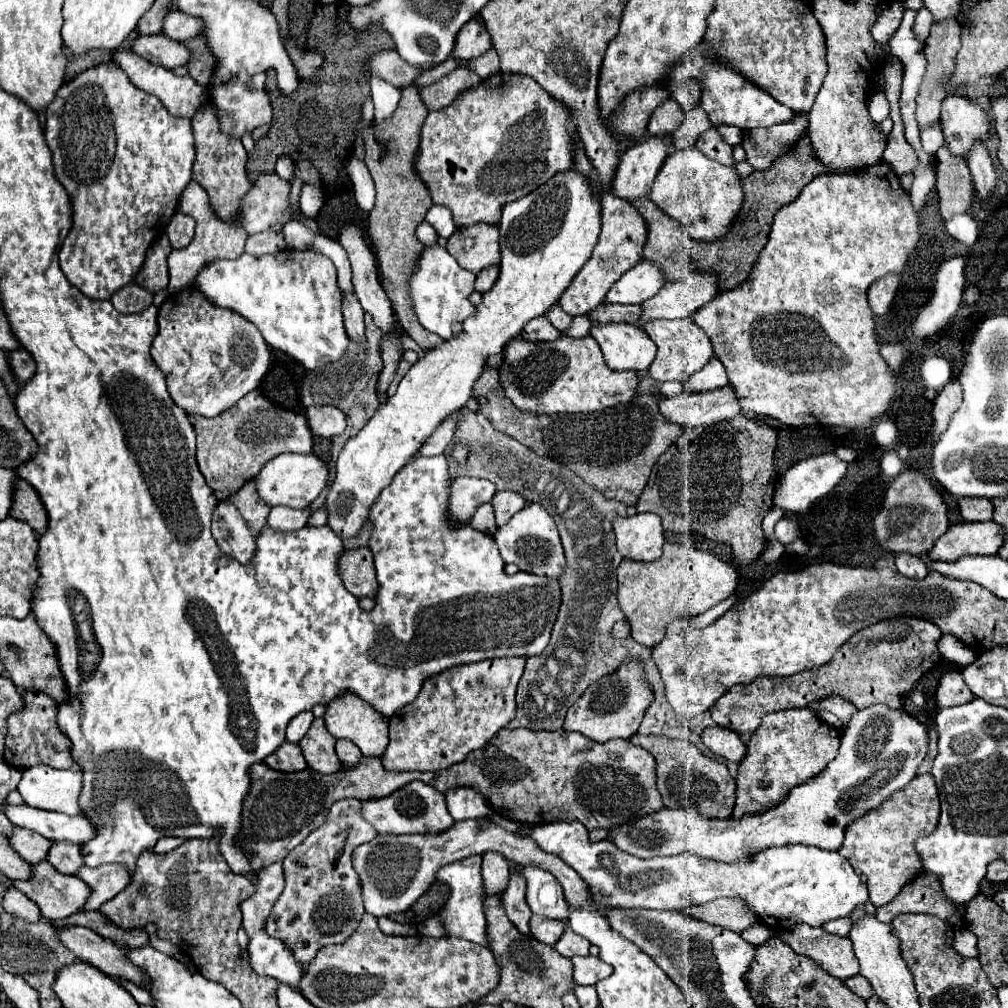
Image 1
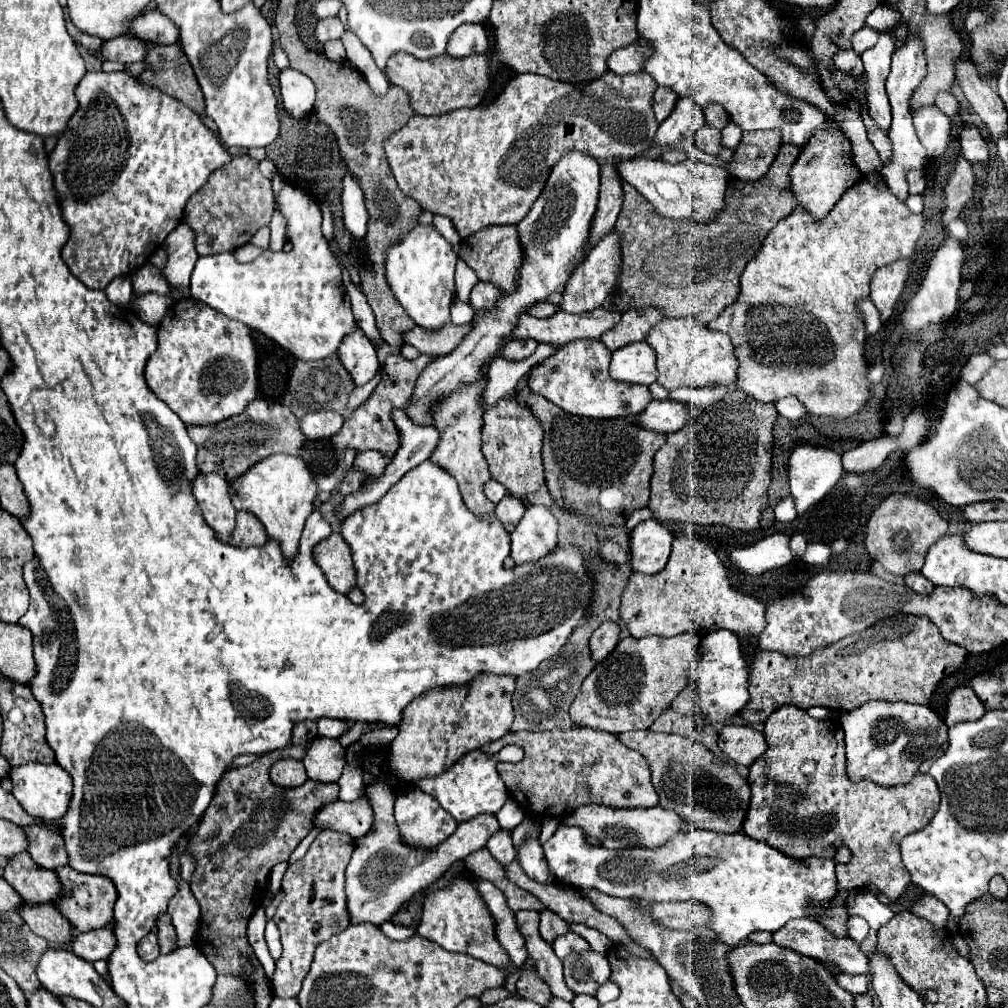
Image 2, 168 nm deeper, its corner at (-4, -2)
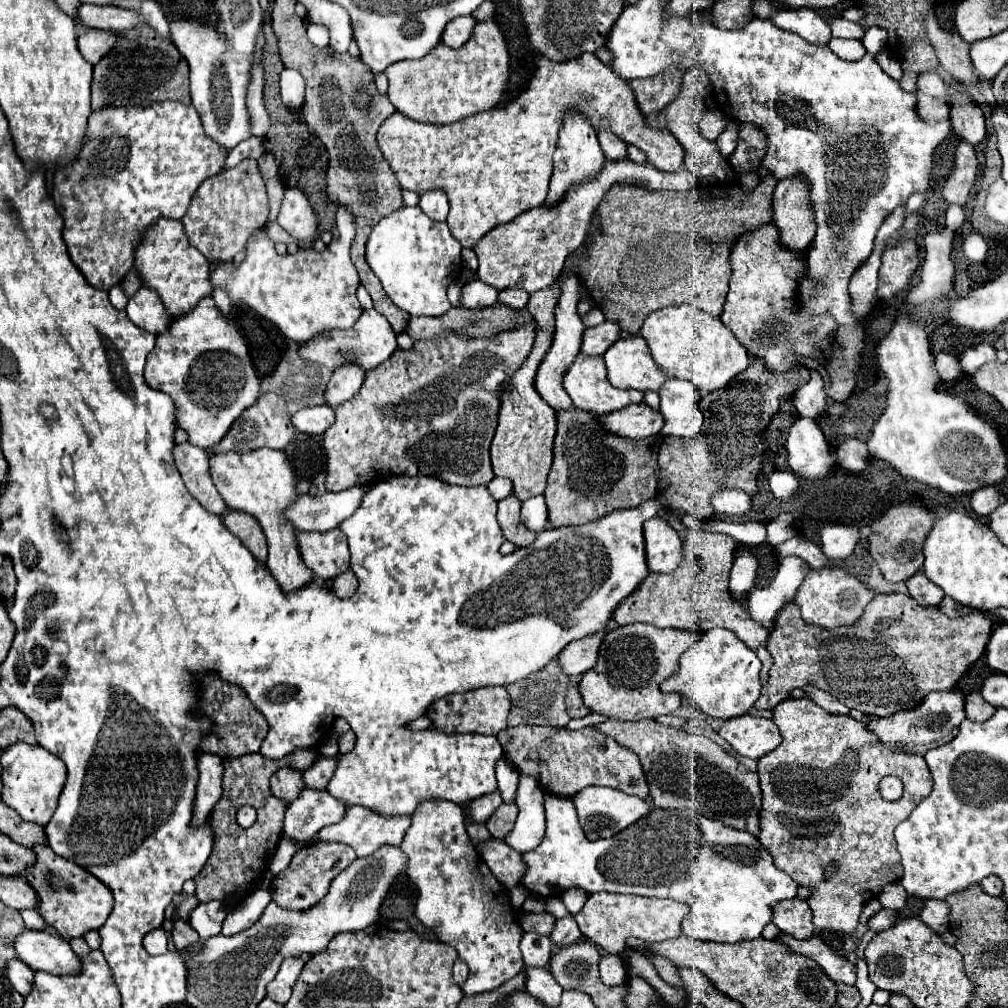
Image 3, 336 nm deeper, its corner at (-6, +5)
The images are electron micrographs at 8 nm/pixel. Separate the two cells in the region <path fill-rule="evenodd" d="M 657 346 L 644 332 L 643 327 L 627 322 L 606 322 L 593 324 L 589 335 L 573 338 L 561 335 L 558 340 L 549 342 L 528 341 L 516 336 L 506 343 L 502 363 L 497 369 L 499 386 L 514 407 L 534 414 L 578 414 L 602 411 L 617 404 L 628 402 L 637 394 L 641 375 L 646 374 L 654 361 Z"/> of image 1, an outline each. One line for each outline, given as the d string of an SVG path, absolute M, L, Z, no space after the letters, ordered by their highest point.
M593 324L589 336L598 342L608 367L614 371L635 370L644 375L656 356L654 341L635 324Z
M561 335L558 340L549 342L528 341L516 336L506 343L502 363L497 369L499 386L514 407L523 412L534 414L578 414L602 411L617 404L628 402L637 394L641 375L635 370L614 371L608 367L602 349L592 336L573 338Z

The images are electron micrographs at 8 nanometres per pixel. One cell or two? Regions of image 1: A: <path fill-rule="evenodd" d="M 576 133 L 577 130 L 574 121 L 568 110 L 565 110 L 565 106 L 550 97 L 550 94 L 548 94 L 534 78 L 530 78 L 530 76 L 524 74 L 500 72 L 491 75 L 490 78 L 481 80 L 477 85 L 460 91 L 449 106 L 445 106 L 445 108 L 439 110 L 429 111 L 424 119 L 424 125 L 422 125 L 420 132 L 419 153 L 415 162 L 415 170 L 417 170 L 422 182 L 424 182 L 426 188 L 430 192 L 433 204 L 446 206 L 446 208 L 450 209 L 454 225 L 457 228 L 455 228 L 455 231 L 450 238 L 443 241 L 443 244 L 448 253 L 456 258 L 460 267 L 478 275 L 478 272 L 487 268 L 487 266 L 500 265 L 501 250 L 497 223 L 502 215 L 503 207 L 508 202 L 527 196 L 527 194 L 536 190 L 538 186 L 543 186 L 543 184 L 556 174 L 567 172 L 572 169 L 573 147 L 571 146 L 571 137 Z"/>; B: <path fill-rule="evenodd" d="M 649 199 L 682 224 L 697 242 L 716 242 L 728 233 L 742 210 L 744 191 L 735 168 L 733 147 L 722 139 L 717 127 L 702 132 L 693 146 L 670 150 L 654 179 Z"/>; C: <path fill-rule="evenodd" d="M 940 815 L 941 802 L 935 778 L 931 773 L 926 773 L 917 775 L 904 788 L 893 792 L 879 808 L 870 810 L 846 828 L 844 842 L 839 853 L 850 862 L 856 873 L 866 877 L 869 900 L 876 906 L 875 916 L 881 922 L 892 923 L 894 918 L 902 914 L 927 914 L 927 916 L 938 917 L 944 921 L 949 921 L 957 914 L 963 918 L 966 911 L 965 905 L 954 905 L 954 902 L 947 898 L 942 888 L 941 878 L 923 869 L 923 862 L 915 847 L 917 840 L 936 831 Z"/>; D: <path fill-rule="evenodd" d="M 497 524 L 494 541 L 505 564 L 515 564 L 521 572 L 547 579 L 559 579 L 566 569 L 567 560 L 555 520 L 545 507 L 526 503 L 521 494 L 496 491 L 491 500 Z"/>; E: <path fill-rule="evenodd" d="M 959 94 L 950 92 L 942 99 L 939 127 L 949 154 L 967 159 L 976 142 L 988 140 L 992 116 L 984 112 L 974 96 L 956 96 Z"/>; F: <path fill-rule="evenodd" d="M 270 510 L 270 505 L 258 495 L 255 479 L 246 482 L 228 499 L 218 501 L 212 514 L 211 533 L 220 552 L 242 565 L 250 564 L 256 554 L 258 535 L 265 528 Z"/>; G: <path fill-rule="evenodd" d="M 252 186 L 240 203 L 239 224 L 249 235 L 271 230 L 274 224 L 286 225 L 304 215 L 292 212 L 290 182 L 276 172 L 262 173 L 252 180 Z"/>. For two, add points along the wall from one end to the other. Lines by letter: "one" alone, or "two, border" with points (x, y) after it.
A: two, border (496, 225), (479, 222), (457, 227)
B: two, border (695, 144), (707, 157), (723, 165), (734, 167)
C: two, border (923, 871), (920, 871), (912, 878), (889, 901), (876, 908)
D: two, border (527, 504), (505, 523), (497, 527)
E: one
F: two, border (226, 500), (237, 510), (257, 535)
G: one

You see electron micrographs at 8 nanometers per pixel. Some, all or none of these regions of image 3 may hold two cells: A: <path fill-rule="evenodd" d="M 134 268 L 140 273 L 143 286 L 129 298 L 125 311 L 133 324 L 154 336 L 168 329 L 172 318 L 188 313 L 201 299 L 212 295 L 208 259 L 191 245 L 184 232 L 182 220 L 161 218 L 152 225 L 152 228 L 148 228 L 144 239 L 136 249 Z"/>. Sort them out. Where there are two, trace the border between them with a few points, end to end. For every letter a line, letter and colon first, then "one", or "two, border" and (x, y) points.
A: two, border (143, 286), (151, 287), (159, 295), (165, 310), (172, 317)

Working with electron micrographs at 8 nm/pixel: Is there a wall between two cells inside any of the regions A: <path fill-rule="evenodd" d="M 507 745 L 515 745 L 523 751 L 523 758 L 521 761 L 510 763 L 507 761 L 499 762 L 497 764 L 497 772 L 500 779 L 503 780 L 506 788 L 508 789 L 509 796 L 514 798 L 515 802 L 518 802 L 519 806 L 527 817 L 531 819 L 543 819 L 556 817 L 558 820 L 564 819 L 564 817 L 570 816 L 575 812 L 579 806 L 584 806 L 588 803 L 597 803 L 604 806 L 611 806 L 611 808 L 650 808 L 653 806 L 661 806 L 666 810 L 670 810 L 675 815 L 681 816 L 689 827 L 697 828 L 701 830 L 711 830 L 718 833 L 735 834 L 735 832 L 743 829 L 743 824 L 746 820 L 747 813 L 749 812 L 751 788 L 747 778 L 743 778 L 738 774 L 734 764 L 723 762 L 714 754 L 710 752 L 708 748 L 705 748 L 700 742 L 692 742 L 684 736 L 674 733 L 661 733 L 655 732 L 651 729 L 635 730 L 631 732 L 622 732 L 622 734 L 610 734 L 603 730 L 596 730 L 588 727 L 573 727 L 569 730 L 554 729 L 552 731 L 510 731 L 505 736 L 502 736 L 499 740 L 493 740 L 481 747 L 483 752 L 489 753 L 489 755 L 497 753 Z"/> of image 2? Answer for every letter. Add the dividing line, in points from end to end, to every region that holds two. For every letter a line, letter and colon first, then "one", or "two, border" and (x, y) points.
A: two, border (617, 735), (627, 747), (637, 751), (646, 760), (650, 780), (658, 797), (658, 804)

